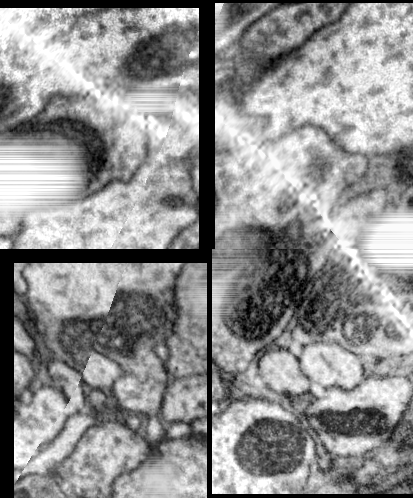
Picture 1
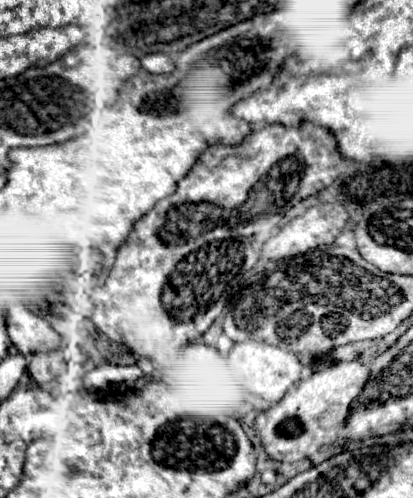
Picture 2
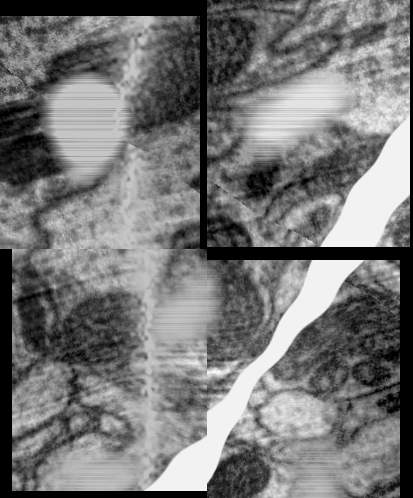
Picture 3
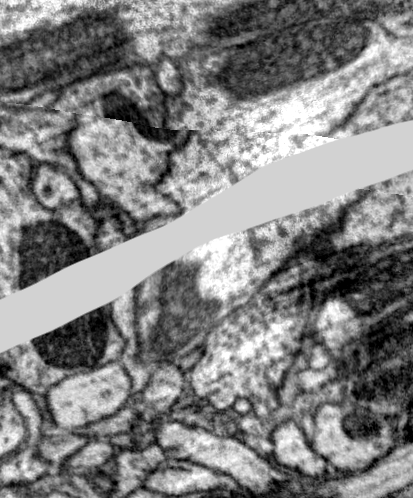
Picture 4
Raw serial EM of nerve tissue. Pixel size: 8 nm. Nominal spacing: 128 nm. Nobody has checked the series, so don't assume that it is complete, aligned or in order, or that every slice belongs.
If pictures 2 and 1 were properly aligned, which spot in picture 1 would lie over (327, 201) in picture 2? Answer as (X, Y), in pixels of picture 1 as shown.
(370, 188)

